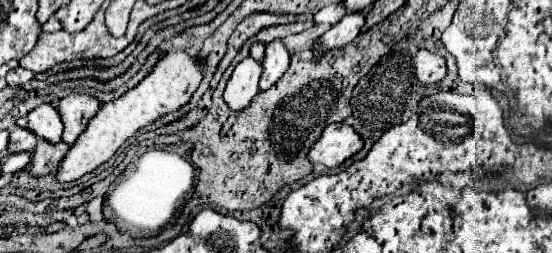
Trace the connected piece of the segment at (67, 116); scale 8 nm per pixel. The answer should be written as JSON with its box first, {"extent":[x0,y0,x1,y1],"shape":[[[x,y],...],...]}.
{"extent":[57,95,99,145],"shape":[[[69,95],[57,101],[57,111],[63,121],[63,143],[71,145],[87,127],[89,119],[99,111],[99,101],[91,95]]]}

